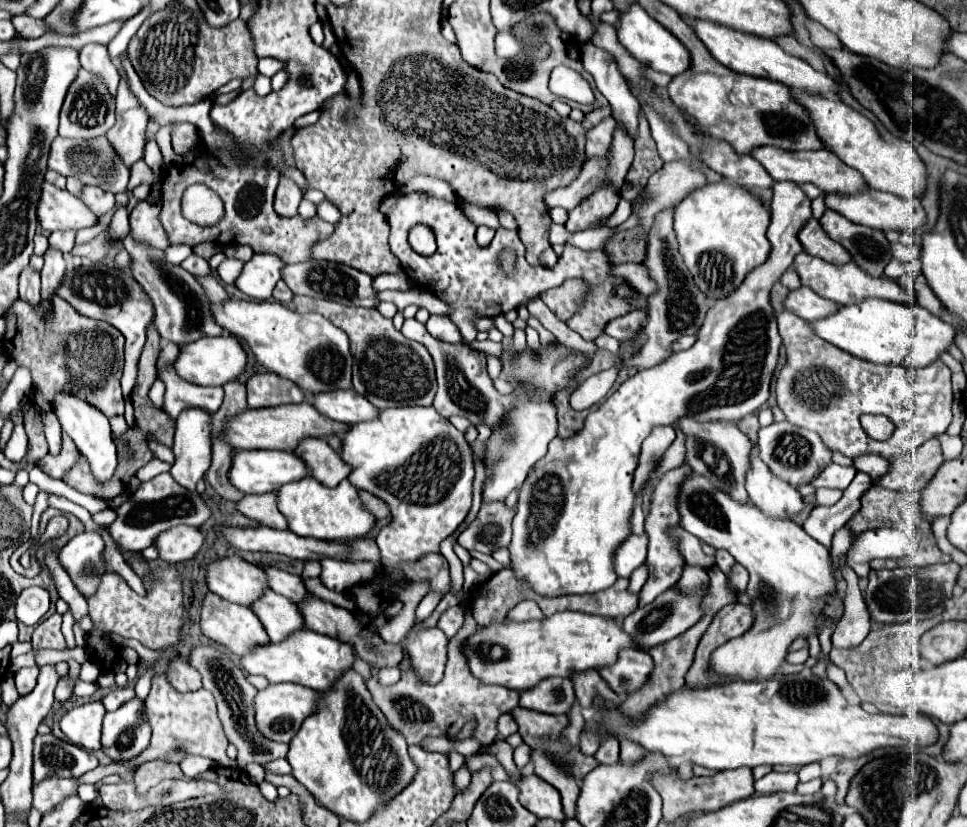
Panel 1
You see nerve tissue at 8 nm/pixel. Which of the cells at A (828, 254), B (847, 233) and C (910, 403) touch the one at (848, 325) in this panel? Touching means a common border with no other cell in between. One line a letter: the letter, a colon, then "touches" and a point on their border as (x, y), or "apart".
A: apart
B: apart
C: touches (862, 358)

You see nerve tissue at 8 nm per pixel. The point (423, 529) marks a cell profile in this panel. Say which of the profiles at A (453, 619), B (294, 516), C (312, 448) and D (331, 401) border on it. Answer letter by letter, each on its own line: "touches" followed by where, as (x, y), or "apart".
A: apart
B: touches (352, 484)
C: touches (345, 463)
D: touches (365, 420)

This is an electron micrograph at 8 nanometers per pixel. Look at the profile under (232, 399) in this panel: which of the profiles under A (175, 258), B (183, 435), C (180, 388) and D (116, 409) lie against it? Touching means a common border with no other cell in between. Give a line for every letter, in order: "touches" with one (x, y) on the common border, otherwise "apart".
A: apart
B: touches (211, 422)
C: touches (222, 401)
D: apart

